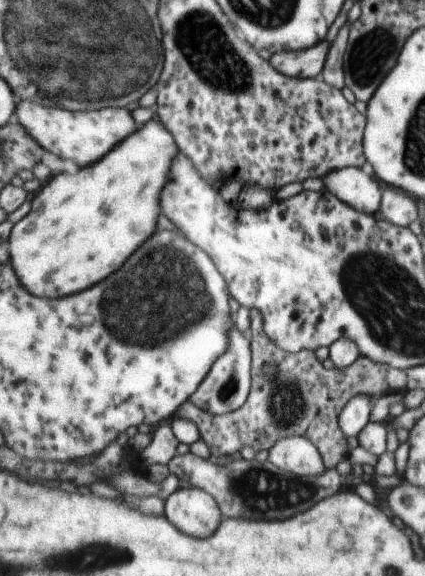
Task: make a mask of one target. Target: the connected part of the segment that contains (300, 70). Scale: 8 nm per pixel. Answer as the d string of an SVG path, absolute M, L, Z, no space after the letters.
M324 39L316 46L304 49L304 51L272 54L270 61L277 71L288 76L305 79L317 78L321 77L324 71L331 46L332 43Z

